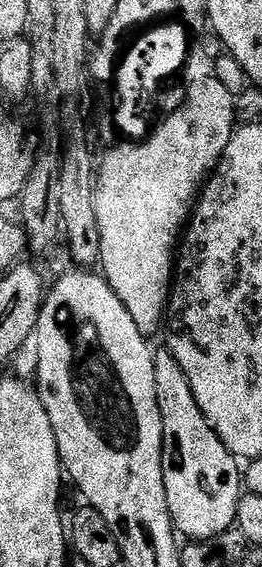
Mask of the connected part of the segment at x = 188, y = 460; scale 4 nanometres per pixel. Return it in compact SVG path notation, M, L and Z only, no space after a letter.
M161 348L156 351L153 359L155 364L155 392L157 393L157 403L159 404L159 416L163 424L163 448L161 455L163 456L163 484L165 485L165 495L167 496L167 508L169 515L173 521L176 533L183 536L186 534L186 539L189 540L204 540L219 536L225 530L230 529L237 520L237 505L243 493L243 470L239 465L238 459L230 452L230 450L221 443L219 436L211 428L211 424L203 416L203 412L199 408L199 404L195 400L195 392L191 392L191 384L187 380L187 376L183 372L183 368L179 368L179 364L175 360L175 356L169 353L168 349Z

